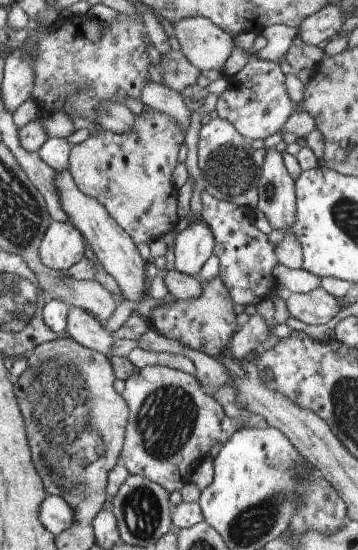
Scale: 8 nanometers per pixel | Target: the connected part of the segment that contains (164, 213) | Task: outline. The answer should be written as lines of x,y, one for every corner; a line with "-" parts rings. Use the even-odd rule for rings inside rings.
145,107
141,115
134,115
131,132
115,134
103,130
97,132
95,137
88,137
82,143
71,145
66,169
75,188
83,196
96,200
105,209
108,217
127,233
134,245
148,244
171,232
178,221
177,193
169,179
177,164
177,152
183,141
184,133
167,115

